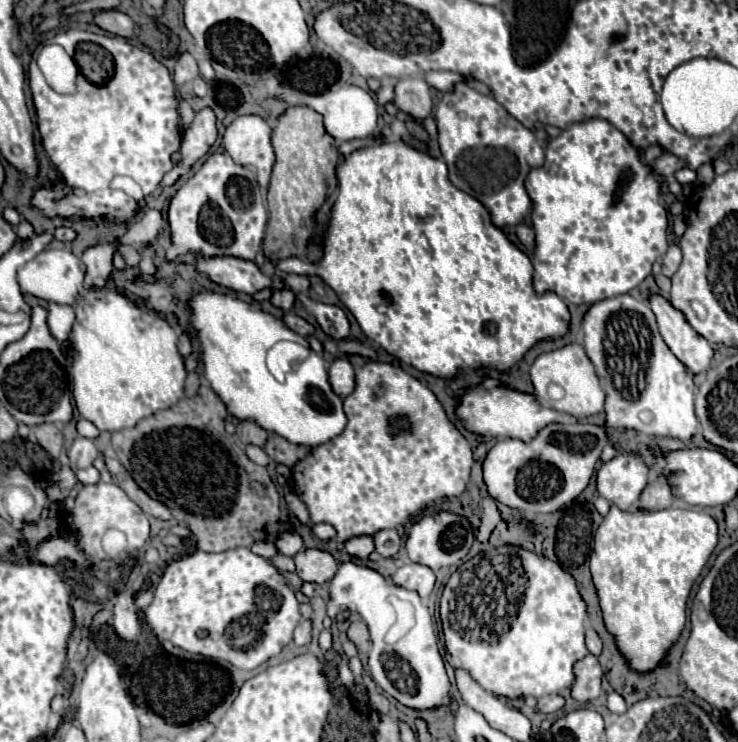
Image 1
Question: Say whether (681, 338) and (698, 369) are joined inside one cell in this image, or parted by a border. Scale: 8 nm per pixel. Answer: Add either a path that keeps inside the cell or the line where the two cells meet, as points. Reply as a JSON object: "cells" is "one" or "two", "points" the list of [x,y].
{"cells":"one","points":[[699,350]]}

